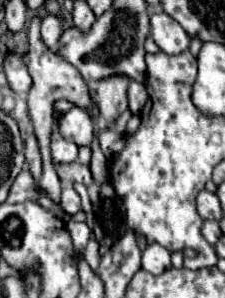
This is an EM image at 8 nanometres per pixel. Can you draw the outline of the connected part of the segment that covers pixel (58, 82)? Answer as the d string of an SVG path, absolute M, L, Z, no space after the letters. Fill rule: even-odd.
M33 19L29 25L29 51L27 51L27 67L29 73L33 77L33 87L29 89L27 95L27 105L29 105L29 115L31 115L31 123L35 129L35 135L39 139L41 145L41 155L43 155L43 175L39 179L41 189L59 203L59 193L61 193L61 183L59 177L53 169L53 161L51 161L51 153L49 153L49 135L51 135L51 125L53 125L53 109L51 103L57 99L67 99L77 103L81 109L85 109L87 113L91 113L93 109L93 99L91 99L91 89L87 85L87 81L83 79L83 75L67 61L63 61L61 57L57 57L51 49L47 49L47 45L43 45L41 37L39 37L39 19Z

